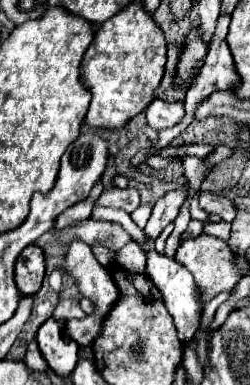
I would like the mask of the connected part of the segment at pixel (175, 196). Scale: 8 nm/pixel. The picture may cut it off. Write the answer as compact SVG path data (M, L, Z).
M175 189L171 193L167 193L163 199L159 199L153 207L153 213L143 229L143 233L149 237L149 239L157 239L159 233L171 223L175 221L175 217L179 215L179 207L183 205L187 197L187 189Z

